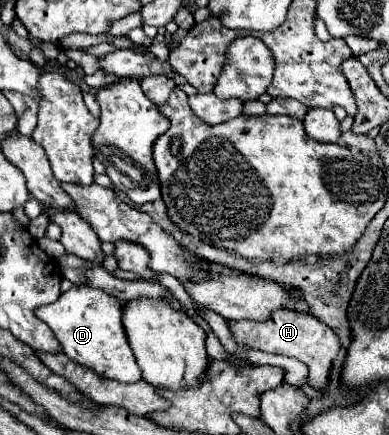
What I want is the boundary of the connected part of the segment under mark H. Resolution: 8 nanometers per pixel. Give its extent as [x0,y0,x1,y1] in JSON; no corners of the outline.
[227,308,339,390]

